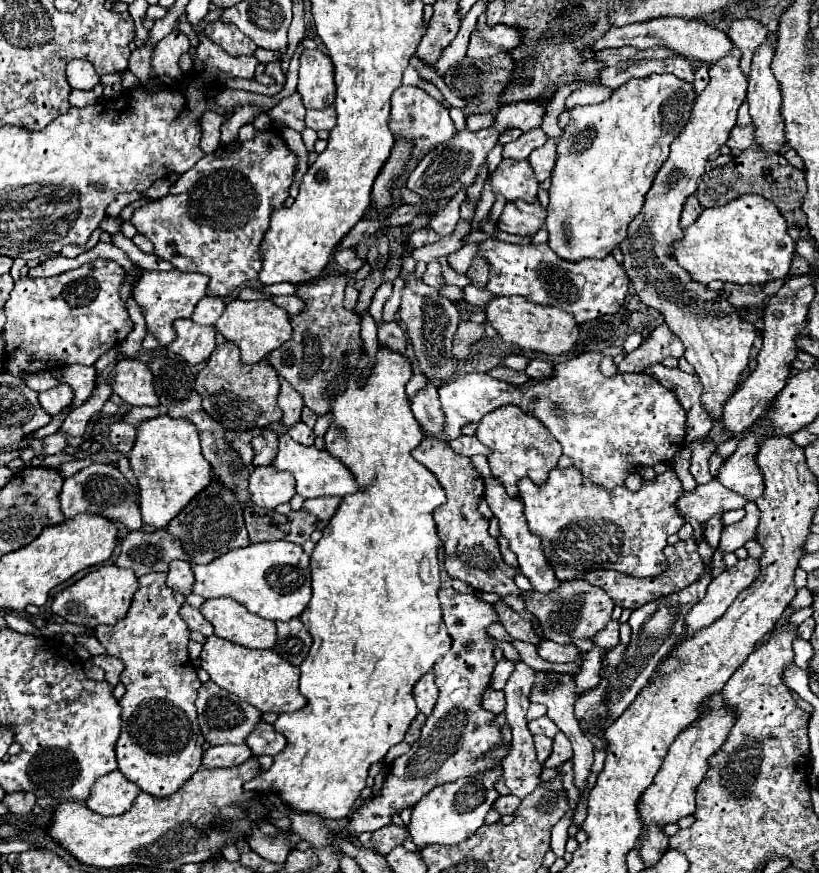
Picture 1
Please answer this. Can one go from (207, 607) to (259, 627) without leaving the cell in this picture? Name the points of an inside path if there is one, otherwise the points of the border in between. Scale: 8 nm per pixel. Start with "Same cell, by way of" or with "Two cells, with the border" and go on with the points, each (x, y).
Same cell, by way of (218, 603), (231, 618)

